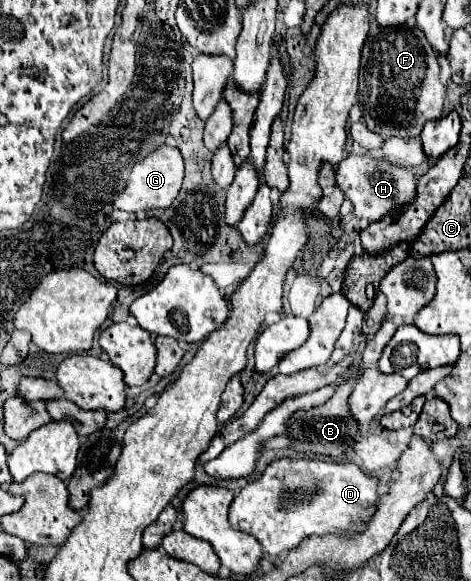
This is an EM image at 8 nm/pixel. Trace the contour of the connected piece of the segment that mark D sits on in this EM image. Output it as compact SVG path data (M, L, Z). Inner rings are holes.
M288 458L273 461L261 479L249 481L241 493L235 497L229 509L229 523L243 533L253 535L261 545L263 551L269 553L271 557L281 557L283 553L297 549L303 539L313 537L313 535L353 535L365 531L371 515L377 509L379 501L379 479L373 475L367 475L365 471L359 469L357 463L345 461L344 463L335 461L325 461L317 458ZM299 493L299 501L295 501L291 495Z

